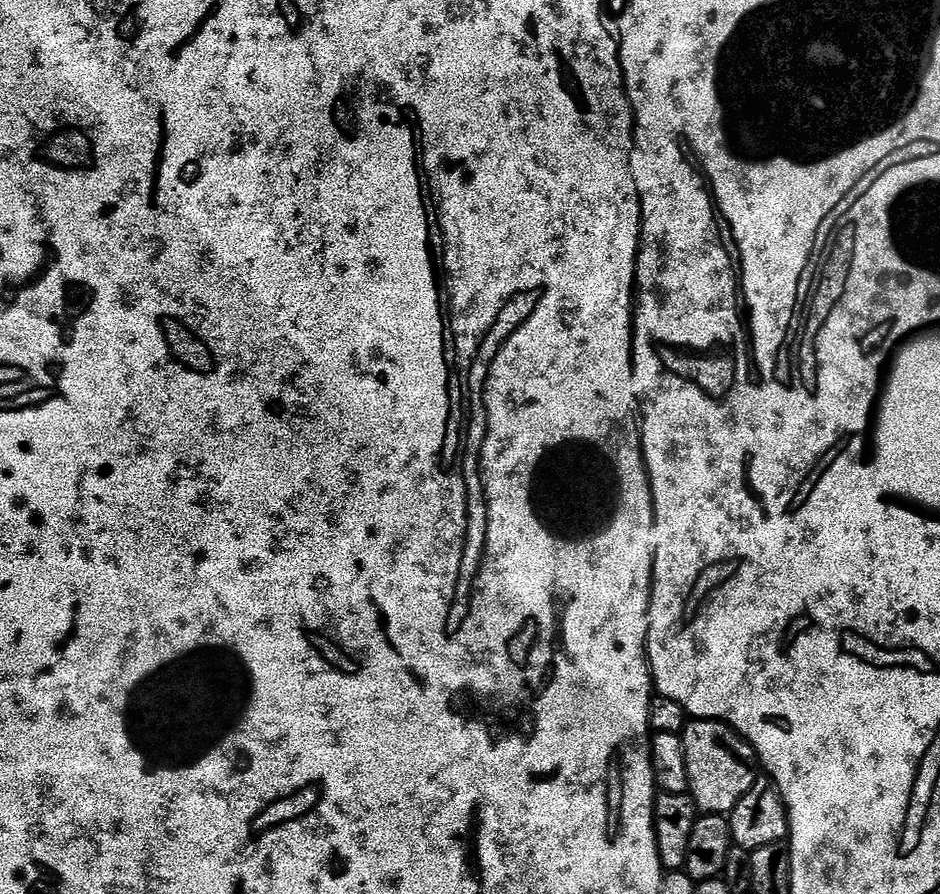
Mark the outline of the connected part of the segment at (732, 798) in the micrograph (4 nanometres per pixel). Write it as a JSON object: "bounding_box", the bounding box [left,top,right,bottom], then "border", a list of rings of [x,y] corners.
{"bounding_box":[683,719,758,816],"border":[[[689,719],[683,730],[686,750],[687,793],[701,813],[710,816],[730,814],[738,802],[754,786],[758,778],[756,752],[740,733],[719,720]]]}

